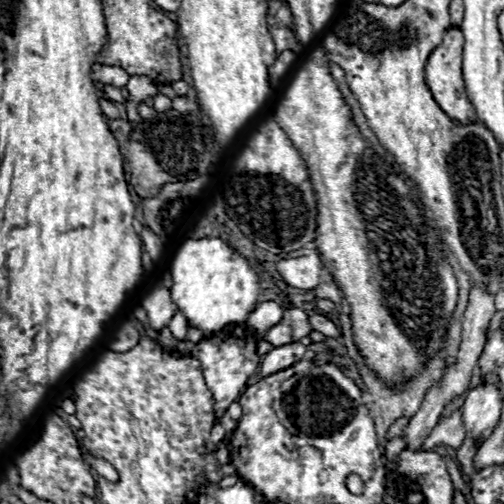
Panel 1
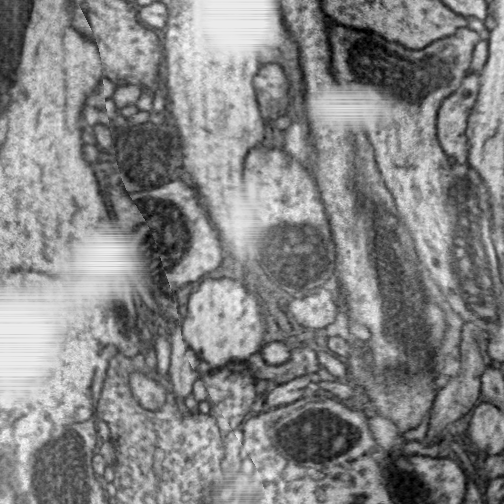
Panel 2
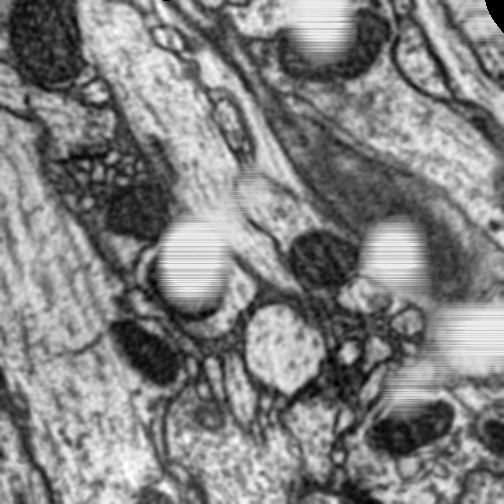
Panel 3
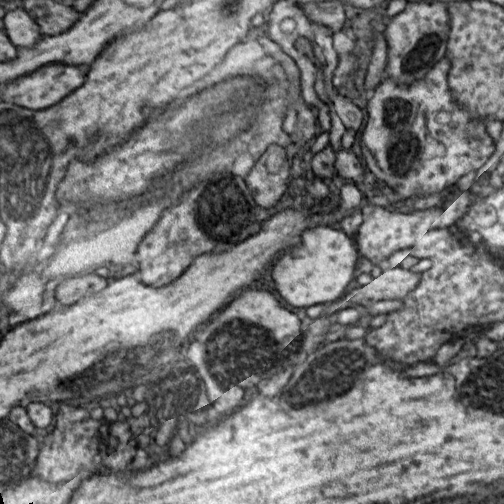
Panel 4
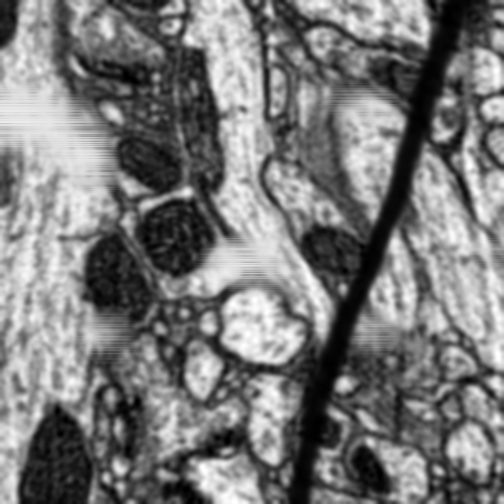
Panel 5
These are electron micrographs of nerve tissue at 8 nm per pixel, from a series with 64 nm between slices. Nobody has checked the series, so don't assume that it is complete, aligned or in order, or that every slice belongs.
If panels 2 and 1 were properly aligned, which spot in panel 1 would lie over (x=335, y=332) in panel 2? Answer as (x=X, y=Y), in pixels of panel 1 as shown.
(x=329, y=293)

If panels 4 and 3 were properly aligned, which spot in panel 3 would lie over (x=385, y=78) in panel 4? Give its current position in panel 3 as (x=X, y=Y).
(x=468, y=401)

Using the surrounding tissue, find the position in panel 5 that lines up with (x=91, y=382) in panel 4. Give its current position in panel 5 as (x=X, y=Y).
(x=189, y=85)

